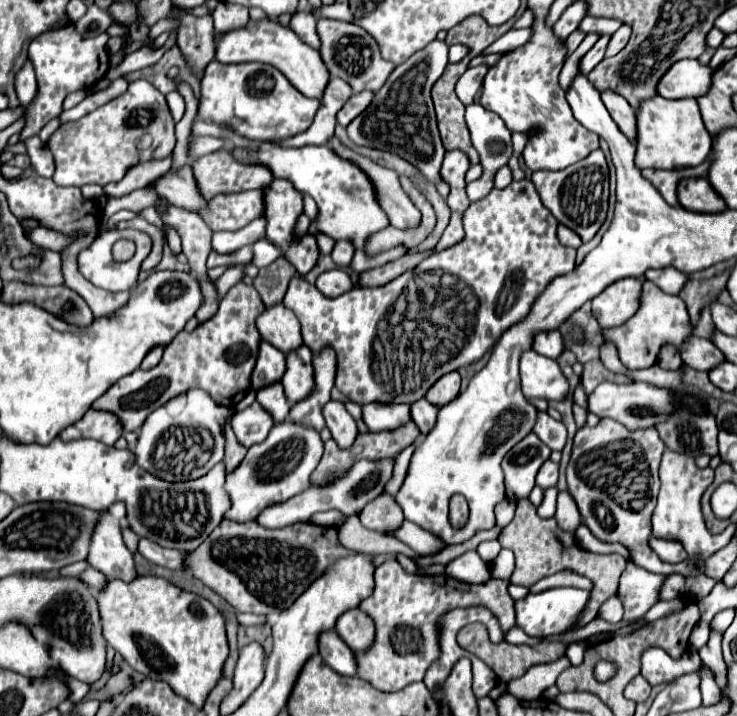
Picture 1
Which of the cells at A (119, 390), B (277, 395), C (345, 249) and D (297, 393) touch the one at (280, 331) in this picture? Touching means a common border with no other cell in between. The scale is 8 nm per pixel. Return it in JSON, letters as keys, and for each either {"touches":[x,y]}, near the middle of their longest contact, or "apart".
{"A":{"touches":[256,324]},"B":"apart","C":"apart","D":{"touches":[294,349]}}

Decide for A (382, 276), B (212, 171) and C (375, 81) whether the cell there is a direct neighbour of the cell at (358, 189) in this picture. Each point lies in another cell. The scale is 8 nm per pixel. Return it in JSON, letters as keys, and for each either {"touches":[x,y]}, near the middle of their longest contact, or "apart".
{"A":{"touches":[384,264]},"B":{"touches":[265,166]},"C":"apart"}

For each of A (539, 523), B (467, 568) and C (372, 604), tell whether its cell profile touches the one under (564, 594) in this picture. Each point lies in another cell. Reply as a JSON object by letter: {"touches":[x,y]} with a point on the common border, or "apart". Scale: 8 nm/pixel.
{"A":{"touches":[581,611]},"B":"apart","C":{"touches":[514,613]}}

